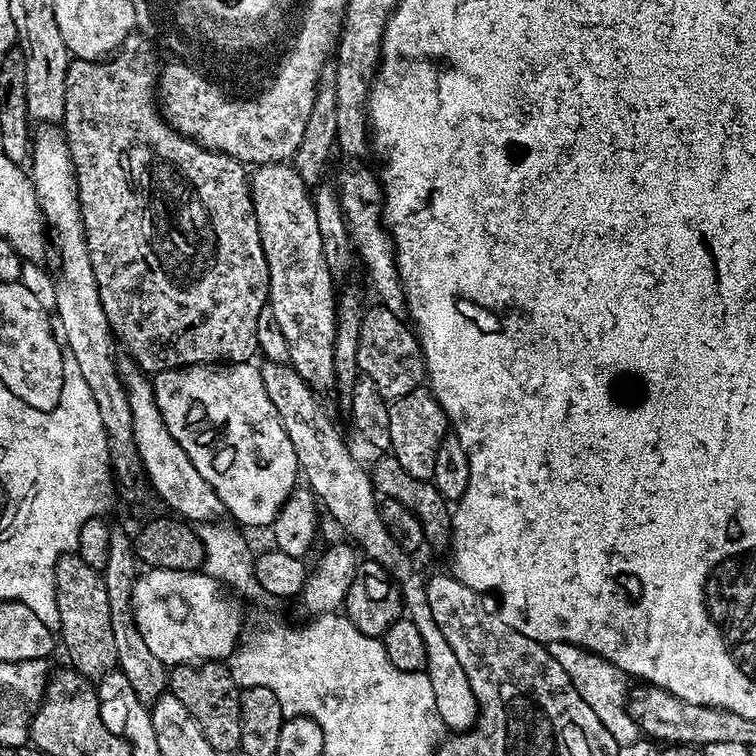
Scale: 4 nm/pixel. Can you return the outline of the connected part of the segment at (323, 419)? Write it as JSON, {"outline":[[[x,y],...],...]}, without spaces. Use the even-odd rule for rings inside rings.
{"outline":[[[267,361],[262,366],[258,374],[263,378],[264,392],[269,395],[272,408],[278,412],[280,424],[286,428],[288,441],[294,446],[297,467],[303,479],[305,476],[307,487],[312,489],[327,515],[335,518],[343,527],[345,535],[355,542],[361,553],[367,559],[382,565],[395,577],[396,583],[401,586],[407,617],[414,622],[421,633],[422,642],[425,643],[425,672],[433,687],[439,716],[445,727],[453,733],[471,731],[479,721],[477,696],[470,686],[465,667],[459,662],[449,640],[434,620],[425,577],[422,578],[414,572],[411,555],[400,546],[393,532],[384,523],[369,469],[354,459],[339,430],[320,404],[319,395],[290,364]]]}

